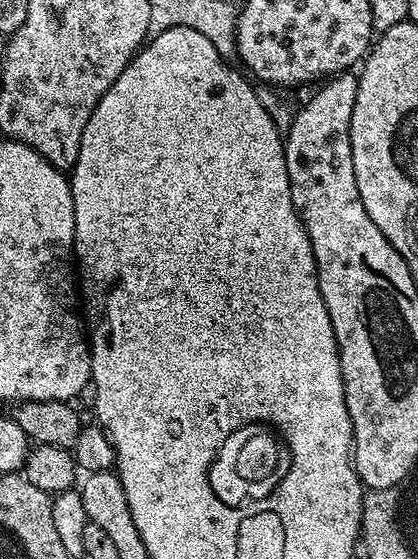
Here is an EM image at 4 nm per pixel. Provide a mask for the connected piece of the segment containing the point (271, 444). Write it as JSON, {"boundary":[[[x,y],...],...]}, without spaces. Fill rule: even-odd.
{"boundary":[[[263,418],[251,420],[222,442],[212,465],[206,470],[206,486],[229,511],[239,511],[270,498],[273,491],[291,477],[291,463],[296,463],[296,460],[291,441],[283,438],[276,427],[270,426]]]}

